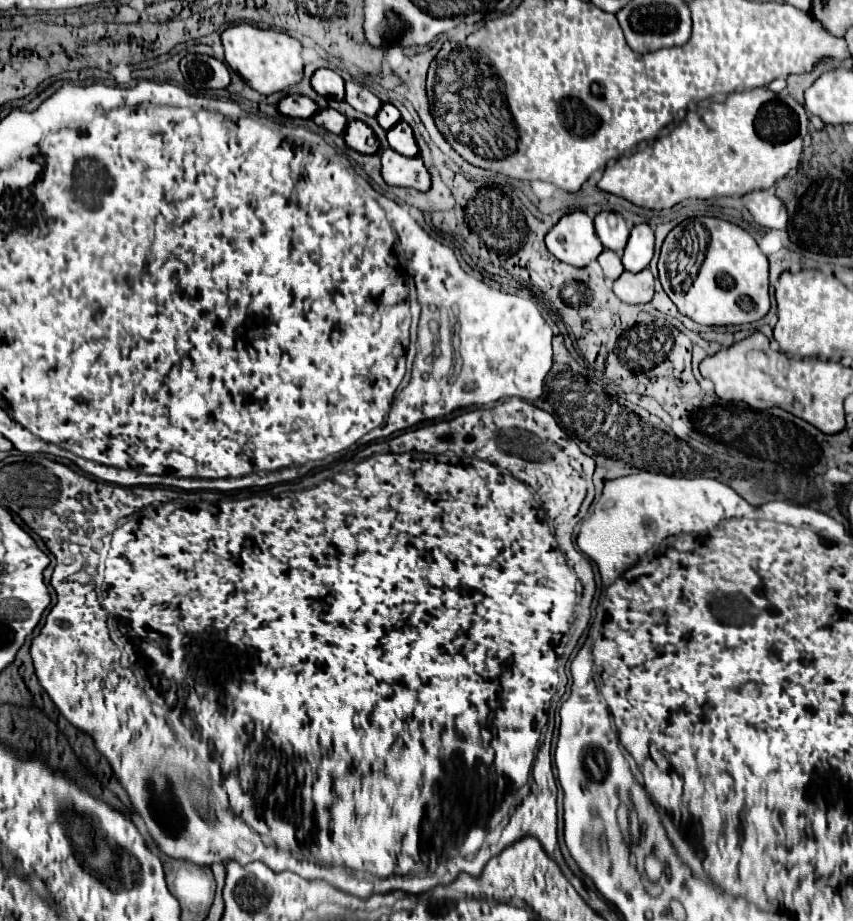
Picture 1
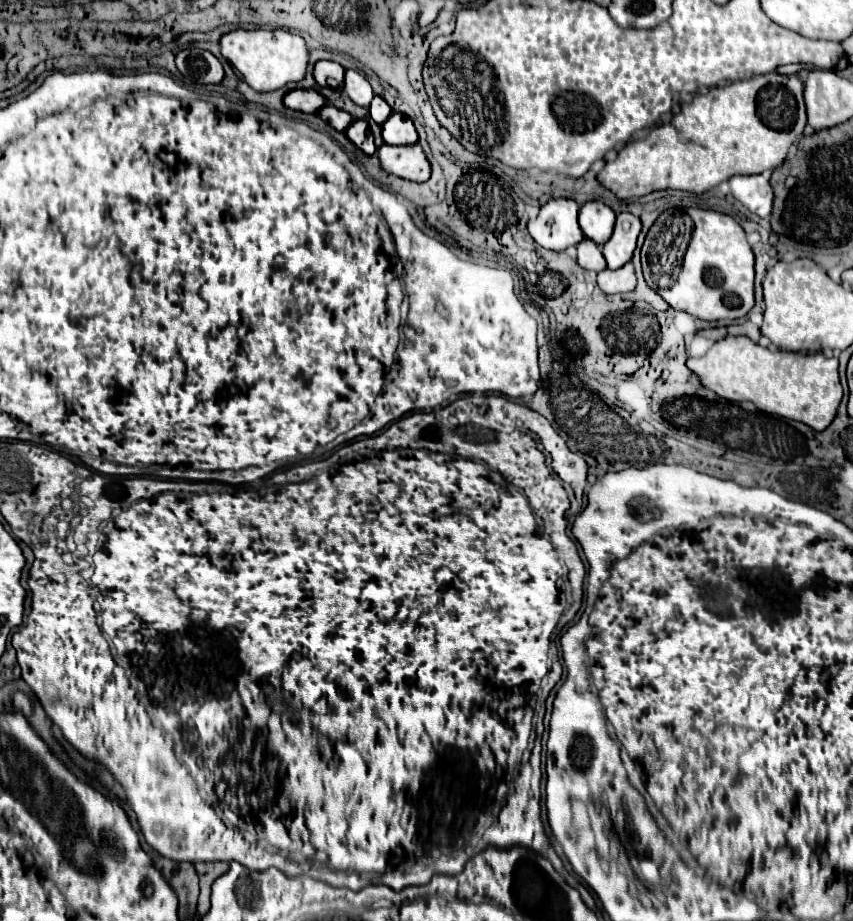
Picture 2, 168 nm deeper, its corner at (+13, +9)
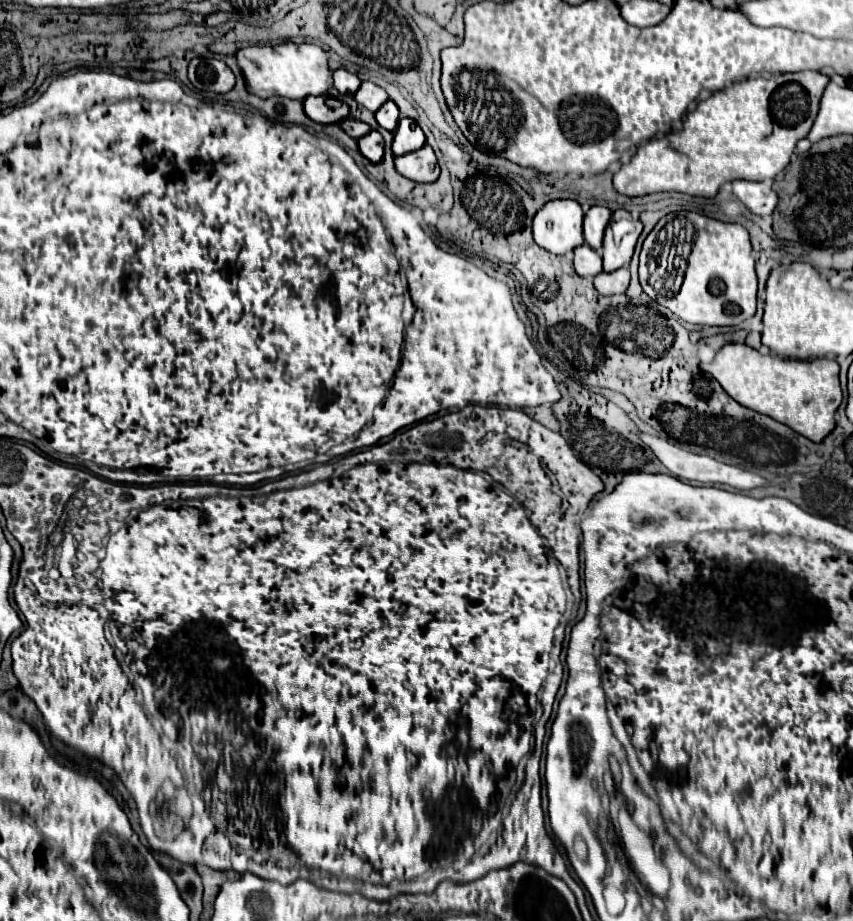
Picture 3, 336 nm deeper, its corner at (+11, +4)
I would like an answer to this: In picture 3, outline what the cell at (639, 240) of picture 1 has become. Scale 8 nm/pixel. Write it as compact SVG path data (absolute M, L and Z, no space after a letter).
M636 220L636 230L632 234L624 236L620 244L616 244L614 236L612 236L612 228L606 228L604 246L602 246L602 258L604 258L604 270L606 272L614 272L614 270L630 264L630 258L634 254L634 246L636 246L640 232L642 232L642 222Z

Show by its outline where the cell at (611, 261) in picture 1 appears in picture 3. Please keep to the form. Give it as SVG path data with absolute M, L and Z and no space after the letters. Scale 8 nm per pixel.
M582 244L574 250L574 268L578 276L594 278L602 272L602 256L594 252L588 244Z

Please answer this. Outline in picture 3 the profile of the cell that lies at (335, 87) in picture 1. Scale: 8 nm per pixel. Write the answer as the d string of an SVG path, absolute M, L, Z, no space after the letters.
M338 68L338 70L334 70L332 76L334 76L334 88L336 88L340 94L352 96L354 90L358 90L358 86L360 86L360 78L358 78L354 72L350 72L350 70Z

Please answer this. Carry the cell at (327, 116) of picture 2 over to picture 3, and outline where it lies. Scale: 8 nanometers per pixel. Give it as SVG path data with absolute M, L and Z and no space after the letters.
M344 118L342 122L340 122L340 128L350 136L350 138L362 138L364 134L368 134L372 128L368 126L368 124L364 124L364 122L360 122L360 120L354 120L354 118Z

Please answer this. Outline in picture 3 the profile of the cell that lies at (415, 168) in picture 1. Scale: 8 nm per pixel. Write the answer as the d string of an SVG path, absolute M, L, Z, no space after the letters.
M428 144L406 156L396 156L394 166L398 174L406 176L412 182L434 182L440 174L434 150Z

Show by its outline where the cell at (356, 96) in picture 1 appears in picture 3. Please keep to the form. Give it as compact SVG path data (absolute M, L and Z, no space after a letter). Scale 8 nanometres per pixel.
M362 82L360 84L360 88L358 88L358 92L354 94L354 100L360 104L360 106L364 106L364 108L368 108L370 112L376 112L386 100L388 100L388 94L380 88L380 86L376 86L374 82Z

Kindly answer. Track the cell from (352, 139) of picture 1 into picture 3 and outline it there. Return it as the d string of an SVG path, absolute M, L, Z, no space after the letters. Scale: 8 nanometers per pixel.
M372 130L370 134L358 140L358 148L370 162L380 162L384 154L384 140L376 130Z

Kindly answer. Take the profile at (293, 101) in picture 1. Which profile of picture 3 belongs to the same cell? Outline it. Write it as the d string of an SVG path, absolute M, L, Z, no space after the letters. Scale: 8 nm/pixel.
M308 96L304 102L304 112L308 118L320 124L334 124L348 116L348 106L332 96Z

